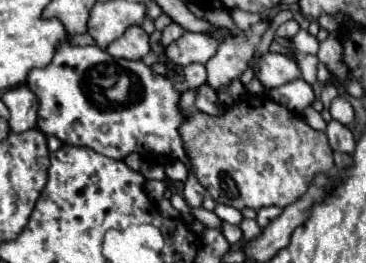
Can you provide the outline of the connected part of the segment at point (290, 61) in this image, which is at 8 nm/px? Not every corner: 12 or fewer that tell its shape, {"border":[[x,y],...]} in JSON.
{"border":[[283,53],[255,57],[255,77],[267,89],[301,77],[297,59]]}

